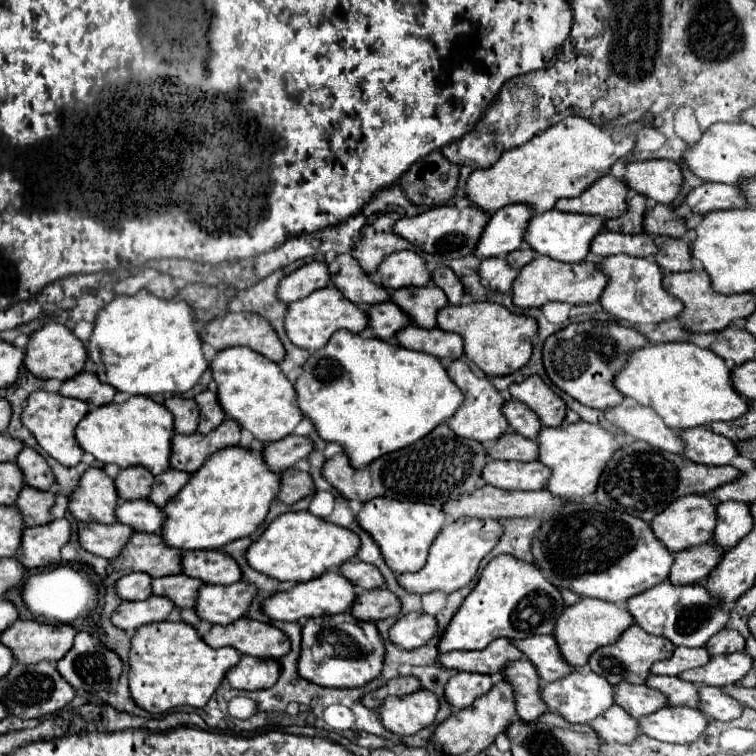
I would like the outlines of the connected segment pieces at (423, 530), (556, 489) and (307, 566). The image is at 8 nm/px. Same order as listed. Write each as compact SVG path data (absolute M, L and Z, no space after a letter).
M374 498L364 504L356 520L364 530L372 534L372 538L382 550L386 564L394 572L404 574L404 572L418 572L422 564L426 564L428 548L438 536L438 532L442 530L446 522L446 514L440 508L434 508L422 502L400 502L400 500Z
M590 422L542 428L536 442L540 448L538 460L552 470L546 488L566 500L582 500L594 494L594 488L598 486L598 476L602 474L602 468L606 468L606 460L610 460L610 456L614 456L614 452L620 448L612 432Z
M286 512L270 522L264 534L248 548L246 558L252 568L272 576L280 582L304 582L322 576L328 570L340 568L344 562L354 558L360 550L360 538L356 532L338 524L326 522L312 512Z

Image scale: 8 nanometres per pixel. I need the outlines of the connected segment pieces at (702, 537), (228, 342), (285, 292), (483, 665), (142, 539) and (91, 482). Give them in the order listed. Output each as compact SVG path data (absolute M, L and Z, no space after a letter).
M682 496L652 520L652 530L670 552L680 552L684 548L712 540L716 522L718 522L716 506L706 496Z
M228 312L218 316L200 332L200 336L216 352L232 346L250 346L254 352L264 354L274 362L282 362L282 356L286 356L286 348L278 340L278 334L274 334L274 328L270 328L270 322L254 312Z
M310 262L286 276L278 286L278 296L282 302L290 304L306 298L310 292L330 286L330 272L326 262Z
M494 640L482 652L446 652L440 654L440 662L452 670L480 672L480 674L498 674L506 664L522 658L522 652L514 648L512 640Z
M134 532L122 554L110 562L108 576L120 580L128 572L146 572L154 578L178 574L182 572L182 564L178 564L180 554L182 552L174 552L174 548L166 548L158 534Z
M90 468L80 478L78 488L70 498L70 512L82 522L114 524L114 508L120 504L114 480L102 468Z

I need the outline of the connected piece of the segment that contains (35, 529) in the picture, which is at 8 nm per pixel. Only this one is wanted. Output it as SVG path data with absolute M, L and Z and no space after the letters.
M66 518L52 520L46 526L30 526L22 536L20 560L26 568L48 568L60 564L60 548L70 542L70 522Z

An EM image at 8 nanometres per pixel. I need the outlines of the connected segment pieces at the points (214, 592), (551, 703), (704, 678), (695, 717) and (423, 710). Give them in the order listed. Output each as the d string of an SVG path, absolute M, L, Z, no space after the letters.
M244 580L230 586L204 584L200 588L196 610L202 620L226 626L248 612L256 594L258 588L254 588L254 584L246 584Z
M574 670L562 680L542 686L542 698L550 710L562 714L568 722L590 722L614 704L614 686L590 670Z
M734 652L726 656L712 656L706 666L686 670L680 674L680 678L694 684L726 686L742 680L752 666L754 666L752 656L746 656L746 652Z
M664 706L650 716L640 718L640 730L662 742L690 744L696 742L708 726L706 716L698 708L670 708Z
M418 690L402 698L396 696L386 698L378 712L382 716L382 724L390 732L408 736L430 726L438 710L440 710L438 696L430 690Z

